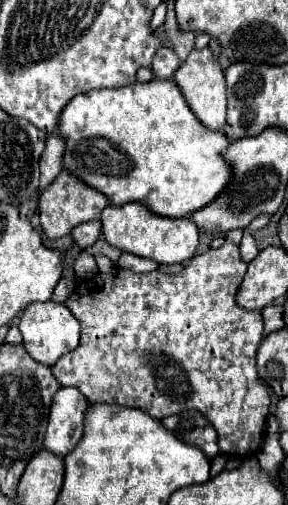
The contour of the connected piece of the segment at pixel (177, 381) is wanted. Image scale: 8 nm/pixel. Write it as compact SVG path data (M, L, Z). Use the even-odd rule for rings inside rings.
M226 239L226 243L220 249L208 249L200 255L194 255L192 261L178 275L168 275L168 273L162 273L162 271L134 273L130 269L122 269L120 265L114 265L114 269L106 275L96 273L92 279L80 281L76 291L66 299L66 307L80 321L80 345L74 351L66 353L64 357L60 357L56 361L56 365L52 367L54 377L60 381L62 387L76 387L78 391L82 391L90 403L128 405L128 407L134 407L134 409L142 409L144 413L152 415L154 419L164 419L164 417L180 413L184 409L196 409L196 411L204 413L212 421L212 425L216 427L218 445L220 445L222 453L226 453L226 455L236 455L236 453L254 455L258 451L258 447L262 445L262 439L264 439L266 417L270 413L270 391L260 381L260 377L256 373L256 351L258 351L258 345L264 337L262 309L248 311L248 309L242 309L242 307L236 305L236 291L238 291L238 287L240 287L240 283L246 275L246 267L248 267L248 263L242 261L238 245Z

